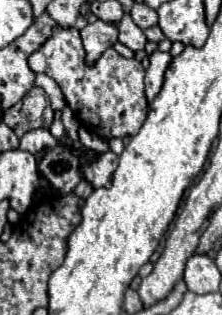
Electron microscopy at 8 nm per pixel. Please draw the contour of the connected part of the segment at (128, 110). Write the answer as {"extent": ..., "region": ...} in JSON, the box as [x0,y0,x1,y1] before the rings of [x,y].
{"extent":[29,24,149,140],"region":[[[57,24],[47,42],[29,56],[29,68],[51,76],[59,84],[77,122],[103,140],[135,136],[147,118],[149,102],[145,96],[145,70],[141,62],[135,58],[127,60],[113,48],[107,48],[99,60],[87,66],[81,36],[75,26],[63,28]]]}

